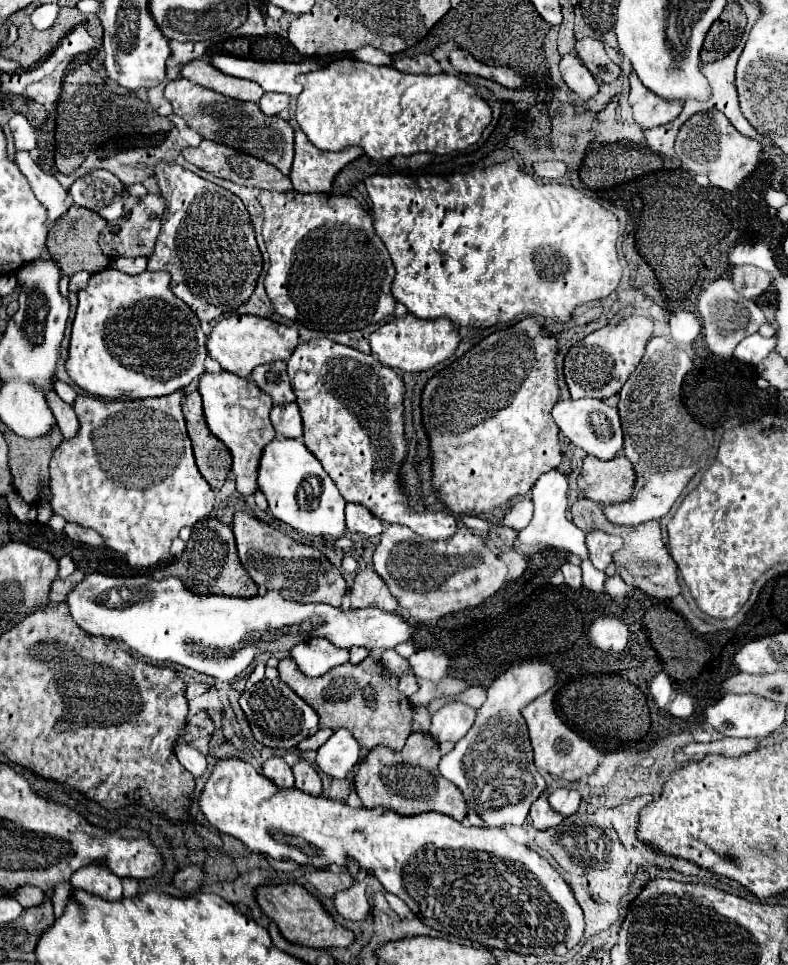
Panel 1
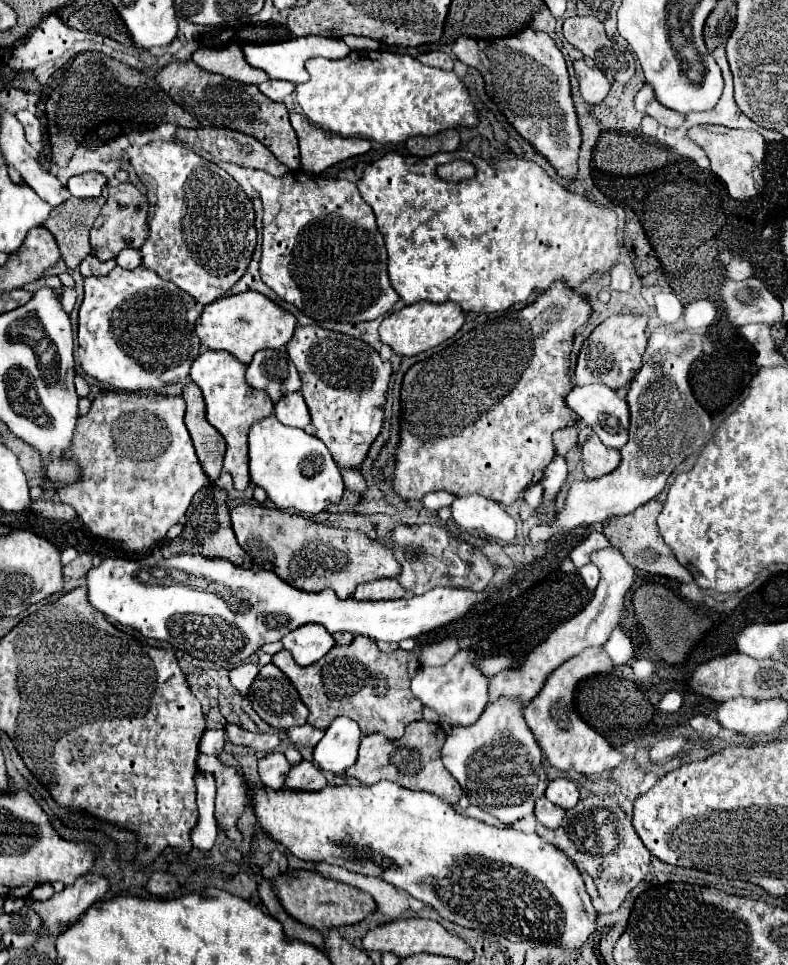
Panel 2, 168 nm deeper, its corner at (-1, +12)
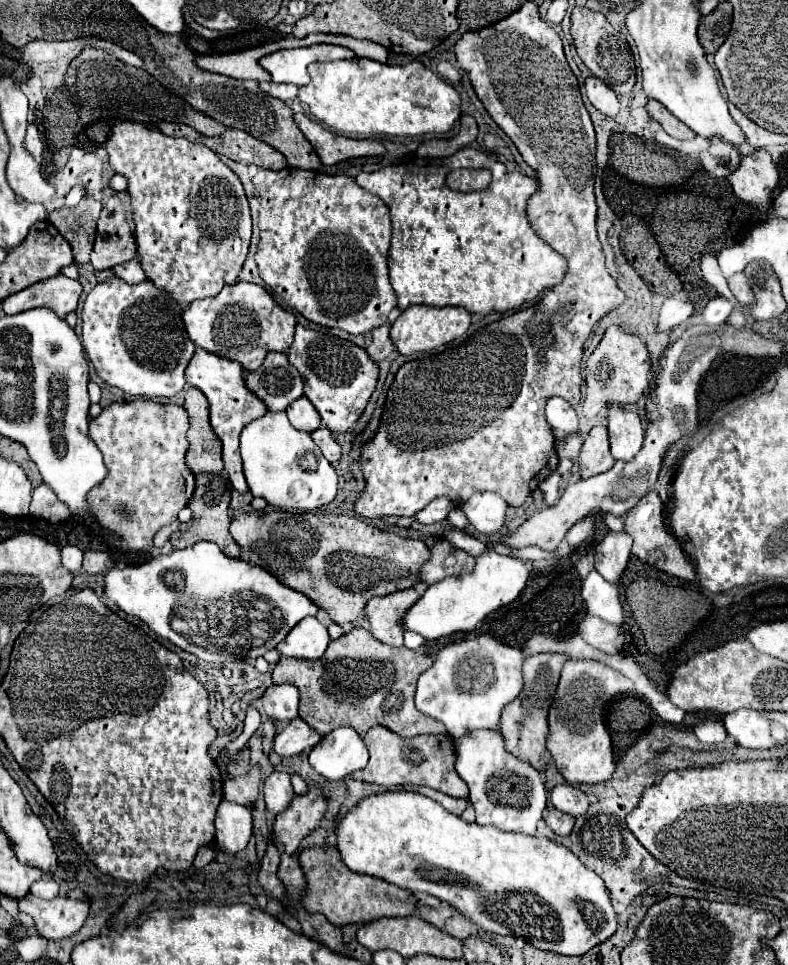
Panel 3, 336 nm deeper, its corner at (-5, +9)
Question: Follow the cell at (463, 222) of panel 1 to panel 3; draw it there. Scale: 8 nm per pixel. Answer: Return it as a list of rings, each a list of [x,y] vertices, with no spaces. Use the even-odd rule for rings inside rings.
[[[463,147],[459,149],[455,155],[451,157],[445,157],[445,159],[413,159],[409,163],[399,163],[399,165],[389,165],[389,167],[383,167],[379,171],[373,171],[373,173],[359,173],[355,177],[357,185],[361,185],[363,189],[371,191],[373,195],[377,195],[379,199],[383,199],[383,203],[389,207],[389,213],[391,213],[391,227],[393,227],[393,235],[391,235],[391,249],[389,249],[389,277],[391,277],[391,285],[399,297],[399,309],[407,309],[409,305],[415,305],[415,303],[425,303],[425,305],[433,305],[433,307],[445,307],[445,305],[461,305],[465,307],[469,313],[481,313],[481,315],[489,315],[493,311],[497,313],[505,313],[505,311],[511,311],[511,309],[519,309],[531,301],[537,299],[537,295],[545,289],[551,289],[555,285],[561,283],[565,271],[567,271],[567,261],[549,245],[545,243],[537,233],[535,229],[531,227],[531,221],[527,219],[527,199],[531,199],[531,195],[537,191],[539,183],[523,173],[513,171],[511,173],[506,172],[503,163],[495,160],[494,157],[487,157],[485,153],[477,151],[477,149],[471,149],[471,147]],[[459,167],[473,167],[473,169],[489,169],[492,175],[491,185],[483,191],[473,191],[473,193],[459,193],[459,191],[453,191],[445,185],[445,175],[453,169],[459,169]]]

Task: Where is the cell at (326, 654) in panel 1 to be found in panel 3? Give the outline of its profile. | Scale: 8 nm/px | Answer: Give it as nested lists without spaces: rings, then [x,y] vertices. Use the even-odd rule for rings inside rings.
[[[307,617],[291,629],[287,639],[279,643],[279,653],[285,657],[317,661],[325,653],[329,641],[331,637],[327,629],[315,617]]]

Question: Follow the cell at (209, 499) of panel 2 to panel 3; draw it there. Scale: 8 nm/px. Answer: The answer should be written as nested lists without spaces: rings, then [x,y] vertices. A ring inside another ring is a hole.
[[[225,473],[219,475],[197,475],[195,481],[195,495],[189,503],[189,509],[193,511],[193,519],[189,523],[181,525],[181,533],[171,537],[171,545],[173,549],[185,549],[191,547],[199,541],[213,541],[225,555],[237,559],[241,557],[241,547],[233,541],[231,533],[229,533],[229,501],[231,501],[231,491],[229,491],[229,479]]]

